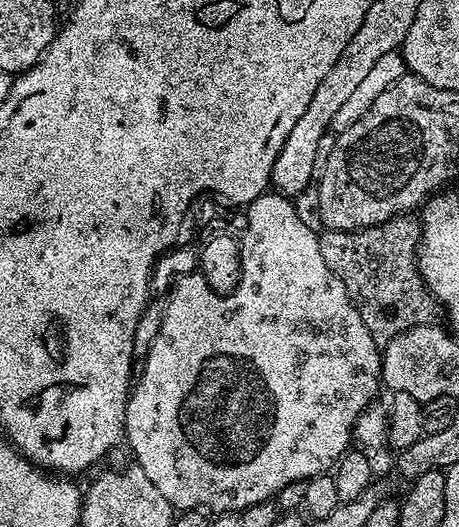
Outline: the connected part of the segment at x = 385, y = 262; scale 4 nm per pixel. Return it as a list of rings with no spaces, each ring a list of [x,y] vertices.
[[[401,214],[392,216],[384,224],[359,228],[357,232],[324,230],[319,238],[326,266],[346,286],[377,346],[389,344],[398,334],[433,319],[432,311],[438,308],[436,297],[422,278],[418,263],[419,219]]]

